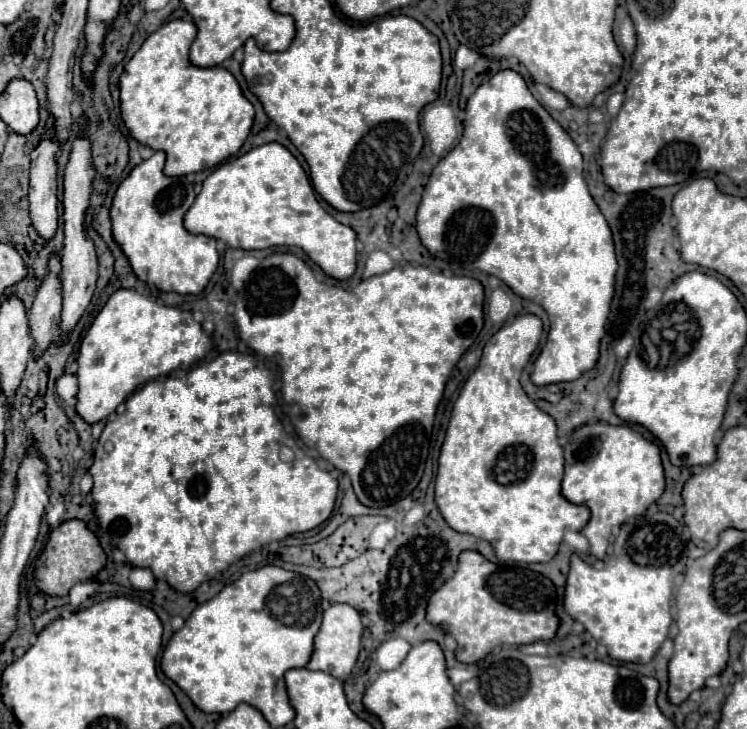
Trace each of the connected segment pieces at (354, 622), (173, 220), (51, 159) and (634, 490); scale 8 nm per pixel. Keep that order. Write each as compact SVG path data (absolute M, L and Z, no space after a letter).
M332 603L326 611L324 611L324 621L322 627L316 635L316 647L314 647L314 655L310 659L310 663L306 665L308 669L314 671L324 671L330 673L332 677L338 679L346 679L356 661L358 661L358 653L360 653L360 637L362 637L362 621L360 621L360 613L346 603Z
M156 151L150 159L136 165L122 181L110 209L112 233L128 255L138 279L156 285L162 291L196 295L208 285L218 269L220 255L216 251L216 239L192 235L184 229L184 213L196 199L194 183L188 177L166 177L162 169L164 151Z
M50 119L46 125L46 135L34 149L30 167L30 219L34 231L44 241L54 239L58 229L56 211L56 153L58 145L50 141Z
M594 423L576 429L564 445L562 495L572 503L590 507L592 517L582 533L588 537L590 551L596 559L604 559L614 527L622 525L630 517L642 515L664 493L666 483L660 451L658 447L652 447L650 453L642 455L640 465L640 451L644 449L640 443L642 439L646 441L646 437L642 437L632 427Z

